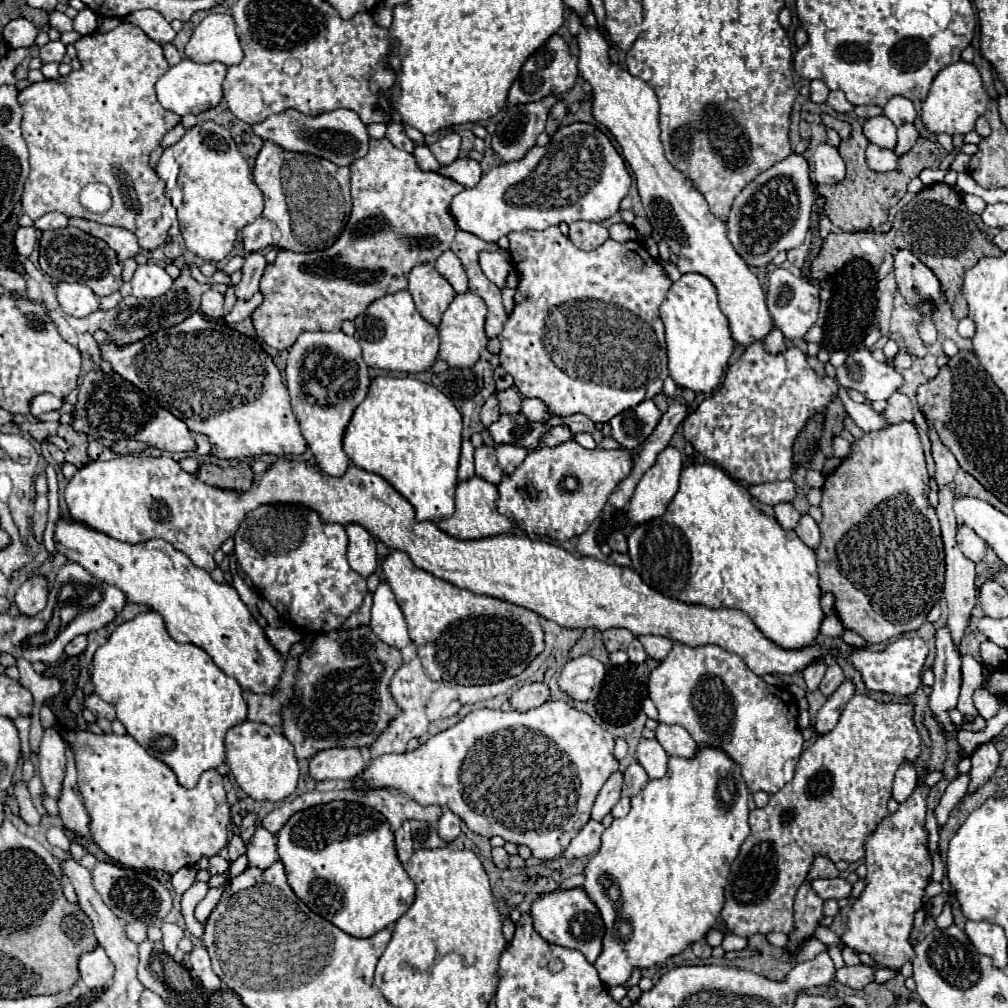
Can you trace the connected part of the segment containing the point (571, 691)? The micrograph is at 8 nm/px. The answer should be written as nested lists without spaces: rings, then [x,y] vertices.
[[[582,655],[564,665],[558,677],[558,687],[576,701],[592,701],[600,691],[604,675],[606,669],[598,659],[592,655]]]

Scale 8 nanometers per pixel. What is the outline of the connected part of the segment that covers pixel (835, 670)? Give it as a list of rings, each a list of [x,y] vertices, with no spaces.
[[[830,663],[830,665],[828,665],[828,669],[826,669],[826,675],[824,675],[822,683],[820,683],[820,691],[822,691],[822,695],[830,697],[842,681],[844,681],[842,667],[840,667],[838,663]]]

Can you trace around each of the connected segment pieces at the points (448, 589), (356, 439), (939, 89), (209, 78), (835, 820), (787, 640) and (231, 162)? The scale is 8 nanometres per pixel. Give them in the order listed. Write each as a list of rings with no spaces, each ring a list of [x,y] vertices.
[[[390,551],[382,571],[406,617],[422,667],[432,681],[452,681],[458,685],[496,683],[520,675],[544,649],[544,631],[538,615],[530,609],[460,589],[418,569],[402,551]]]
[[[376,377],[344,435],[350,461],[384,477],[416,509],[416,521],[438,523],[454,513],[462,415],[452,399],[412,377]]]
[[[956,61],[944,67],[932,81],[930,93],[922,103],[922,121],[926,129],[932,133],[948,133],[948,135],[966,135],[974,131],[974,121],[986,113],[988,93],[982,85],[982,77],[972,63]]]
[[[182,59],[178,65],[170,67],[158,81],[156,81],[156,97],[158,103],[174,111],[178,115],[188,115],[196,111],[206,111],[210,107],[216,107],[224,93],[222,93],[222,83],[226,77],[226,67],[224,63],[194,63],[190,59]]]
[[[854,695],[848,705],[844,707],[842,715],[840,715],[840,721],[838,725],[826,733],[826,735],[820,735],[800,757],[798,765],[796,765],[796,773],[794,773],[794,779],[790,783],[786,783],[778,793],[774,793],[768,801],[768,805],[764,809],[752,809],[750,811],[750,835],[748,839],[742,843],[740,847],[740,853],[738,857],[734,859],[732,867],[730,867],[730,875],[728,875],[728,883],[726,883],[726,903],[724,903],[724,909],[722,909],[722,919],[726,923],[726,927],[736,933],[736,935],[742,935],[742,937],[750,937],[754,933],[772,933],[772,931],[780,931],[780,933],[792,933],[794,931],[794,895],[798,891],[798,887],[806,881],[806,875],[812,867],[812,861],[816,855],[824,855],[828,859],[832,859],[834,863],[836,861],[846,861],[846,863],[854,863],[854,861],[860,861],[864,857],[864,837],[868,833],[872,833],[876,829],[876,825],[880,823],[882,817],[888,815],[888,809],[886,809],[886,803],[888,799],[892,797],[892,779],[894,779],[894,773],[896,769],[900,767],[902,761],[910,761],[914,763],[920,755],[920,735],[916,731],[916,725],[914,725],[914,705],[912,703],[880,703],[868,695]]]
[[[704,463],[704,465],[690,465],[682,471],[680,475],[680,489],[678,493],[674,495],[674,499],[670,501],[668,505],[668,513],[664,513],[662,517],[658,519],[652,519],[648,523],[642,523],[638,525],[636,529],[632,529],[632,533],[628,535],[628,547],[630,547],[630,557],[632,557],[632,567],[634,571],[638,571],[638,575],[644,579],[644,583],[648,583],[652,589],[660,591],[662,595],[666,597],[672,597],[672,599],[678,599],[682,603],[696,603],[696,605],[706,605],[710,609],[714,607],[734,607],[734,609],[740,609],[744,611],[752,621],[754,625],[772,641],[776,643],[778,647],[782,649],[804,649],[804,647],[810,647],[814,645],[818,633],[820,633],[820,623],[822,619],[826,617],[820,609],[820,597],[822,597],[822,589],[818,585],[818,571],[816,571],[816,555],[814,551],[804,545],[796,533],[792,531],[784,531],[780,527],[780,523],[776,523],[776,517],[774,517],[774,509],[770,505],[764,505],[760,503],[756,497],[752,497],[748,493],[746,487],[742,487],[740,483],[736,483],[734,479],[730,479],[720,467],[712,465],[712,463]]]
[[[206,121],[206,123],[200,123],[192,129],[188,129],[186,135],[176,145],[164,149],[156,173],[160,179],[164,179],[168,197],[170,197],[172,205],[178,209],[180,233],[186,241],[188,251],[202,257],[204,261],[222,261],[234,247],[234,241],[236,241],[240,229],[246,227],[248,223],[256,221],[262,215],[262,207],[264,207],[262,191],[258,189],[258,185],[252,179],[252,171],[250,171],[246,159],[240,155],[230,131],[220,127],[214,121]]]

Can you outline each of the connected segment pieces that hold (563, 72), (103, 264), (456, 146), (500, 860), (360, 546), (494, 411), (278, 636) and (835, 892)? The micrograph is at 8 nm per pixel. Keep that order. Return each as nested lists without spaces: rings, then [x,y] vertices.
[[[552,35],[542,47],[538,47],[528,61],[524,63],[518,81],[514,81],[508,101],[518,105],[518,103],[532,103],[532,101],[540,101],[546,95],[564,95],[574,81],[578,79],[578,59],[574,55],[568,53],[568,45],[560,35]]]
[[[64,227],[54,231],[44,231],[40,239],[40,269],[56,281],[84,283],[98,297],[106,297],[122,287],[122,261],[118,255],[102,241],[76,227]]]
[[[450,133],[450,135],[442,137],[440,141],[428,145],[428,149],[432,151],[432,155],[436,157],[436,161],[440,165],[454,163],[458,159],[458,151],[460,151],[460,135]]]
[[[494,847],[492,849],[492,863],[498,869],[508,869],[508,859],[510,859],[510,855],[504,851],[504,847]]]
[[[348,525],[348,563],[350,567],[360,573],[362,577],[368,577],[374,573],[378,557],[376,557],[376,541],[374,537],[362,527],[362,525]]]
[[[492,395],[492,397],[484,403],[484,407],[482,407],[482,411],[480,411],[480,421],[482,421],[484,427],[488,427],[488,425],[492,425],[498,417],[500,417],[498,401],[496,401],[496,397]]]
[[[286,625],[286,627],[282,627],[282,629],[266,627],[264,633],[266,633],[268,641],[272,643],[272,647],[274,647],[278,653],[282,653],[282,655],[288,655],[288,649],[290,649],[292,643],[302,641],[302,633],[300,633],[296,627],[292,627],[292,625]]]
[[[836,877],[836,879],[814,879],[812,881],[812,889],[822,899],[842,899],[842,897],[850,897],[852,885],[848,881],[844,881],[842,877]]]

